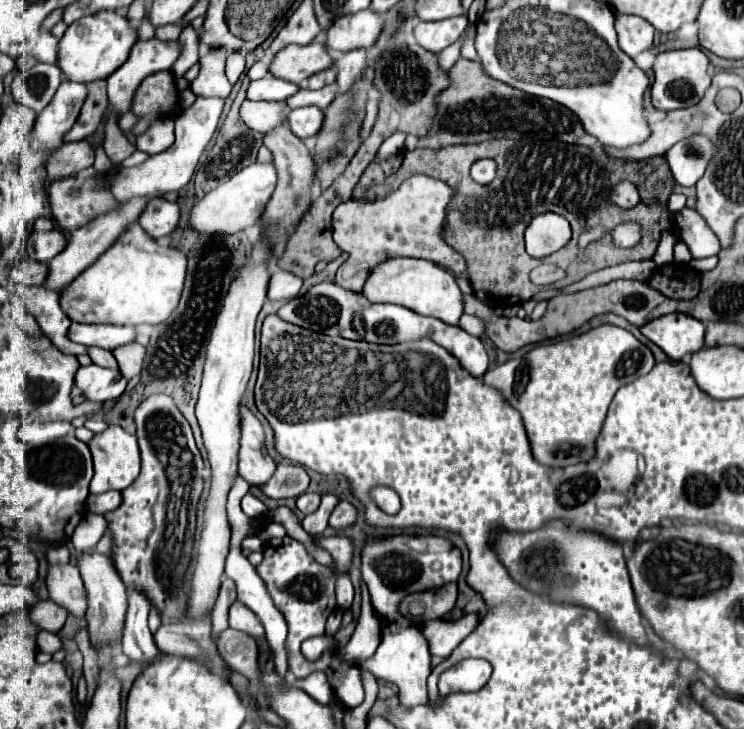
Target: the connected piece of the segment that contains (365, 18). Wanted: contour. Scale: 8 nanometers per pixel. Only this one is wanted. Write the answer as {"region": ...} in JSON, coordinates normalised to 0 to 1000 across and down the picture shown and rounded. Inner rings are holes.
{"region":[[[497,12],[481,15],[478,21],[462,21],[449,26],[446,37],[435,43],[435,62],[444,70],[473,70],[484,64],[497,64],[511,48],[513,23]]]}

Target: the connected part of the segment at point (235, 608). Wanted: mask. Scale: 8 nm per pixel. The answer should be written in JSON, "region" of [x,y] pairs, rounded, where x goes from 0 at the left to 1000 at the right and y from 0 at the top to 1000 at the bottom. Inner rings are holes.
{"region":[[[315,824],[309,830],[309,838],[306,838],[306,855],[312,863],[320,863],[320,866],[328,866],[333,871],[339,871],[341,877],[344,874],[355,874],[355,860],[352,855],[347,852],[347,846],[323,824]]]}

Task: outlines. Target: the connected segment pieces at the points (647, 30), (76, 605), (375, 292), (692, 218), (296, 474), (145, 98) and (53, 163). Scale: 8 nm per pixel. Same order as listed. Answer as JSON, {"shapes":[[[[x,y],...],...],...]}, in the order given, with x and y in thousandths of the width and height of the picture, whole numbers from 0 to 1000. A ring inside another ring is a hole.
{"shapes":[[[[831,18],[828,21],[828,45],[831,45],[833,67],[847,78],[855,78],[858,73],[876,64],[879,40],[871,32],[866,32],[866,26],[860,23]]],[[[65,775],[62,802],[70,824],[105,846],[116,844],[116,811],[102,775]]],[[[527,353],[513,361],[508,361],[500,369],[500,377],[495,377],[487,405],[497,416],[530,416],[540,418],[546,424],[554,424],[565,432],[578,432],[586,438],[594,438],[602,446],[613,446],[621,427],[621,402],[605,374],[599,374],[591,364],[573,358],[573,355],[556,355],[556,353]]],[[[917,287],[909,292],[909,314],[914,328],[927,339],[933,355],[965,350],[968,344],[965,325],[933,287]]],[[[371,638],[371,649],[366,657],[355,665],[349,665],[349,674],[363,682],[363,684],[387,684],[387,682],[401,682],[414,671],[417,654],[409,646],[409,641],[401,638]]],[[[215,97],[194,108],[191,119],[183,125],[177,152],[188,158],[188,166],[177,177],[188,185],[204,163],[226,160],[239,150],[239,122],[234,117],[231,97]]],[[[99,193],[99,196],[86,196],[73,213],[65,218],[62,237],[65,246],[83,246],[83,243],[97,243],[105,235],[124,229],[126,226],[126,204],[118,193]]]]}

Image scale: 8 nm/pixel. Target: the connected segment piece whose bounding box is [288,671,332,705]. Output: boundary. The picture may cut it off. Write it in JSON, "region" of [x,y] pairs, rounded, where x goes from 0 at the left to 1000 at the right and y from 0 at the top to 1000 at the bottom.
{"region":[[[422,920],[409,931],[395,931],[395,934],[387,934],[387,937],[394,942],[411,948],[419,959],[430,962],[433,967],[441,967],[444,959],[446,959],[446,942],[444,942],[441,929],[438,929],[435,920]]]}

